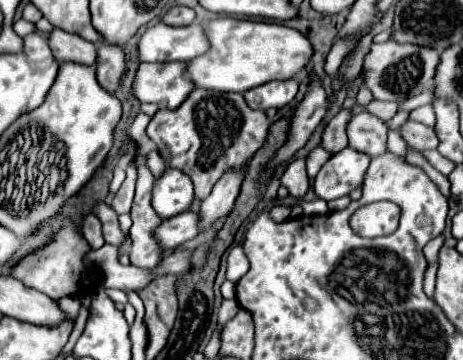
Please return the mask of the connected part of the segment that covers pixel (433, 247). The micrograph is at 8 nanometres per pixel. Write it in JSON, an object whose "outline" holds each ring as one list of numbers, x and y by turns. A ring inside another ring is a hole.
{"outline":[[440,235,440,237,432,239,432,241,424,247,424,257,426,257,428,265,432,265,432,263,438,261,438,251,440,251,442,245,444,245,444,239,442,239,442,235]]}

